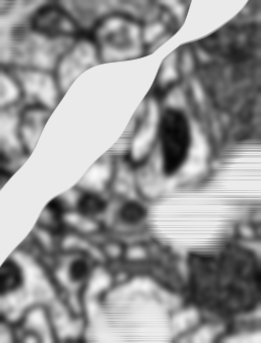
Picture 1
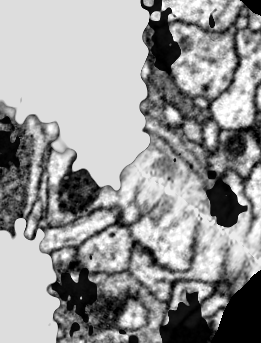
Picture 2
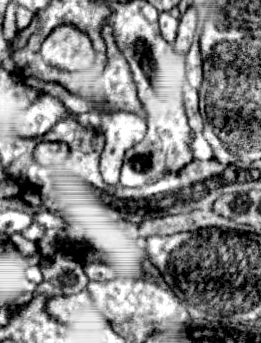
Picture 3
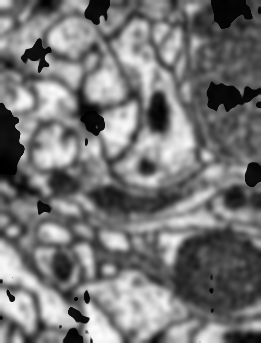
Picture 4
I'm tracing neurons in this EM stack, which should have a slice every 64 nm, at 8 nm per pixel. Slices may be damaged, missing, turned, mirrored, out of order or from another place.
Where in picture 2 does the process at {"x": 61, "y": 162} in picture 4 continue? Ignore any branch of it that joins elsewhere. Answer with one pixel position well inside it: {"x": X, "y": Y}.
{"x": 168, "y": 231}

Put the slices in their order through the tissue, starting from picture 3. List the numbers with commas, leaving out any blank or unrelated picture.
3, 4, 1, 2

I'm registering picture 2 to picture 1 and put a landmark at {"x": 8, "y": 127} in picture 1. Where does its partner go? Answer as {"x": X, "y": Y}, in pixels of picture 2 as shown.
{"x": 200, "y": 259}

